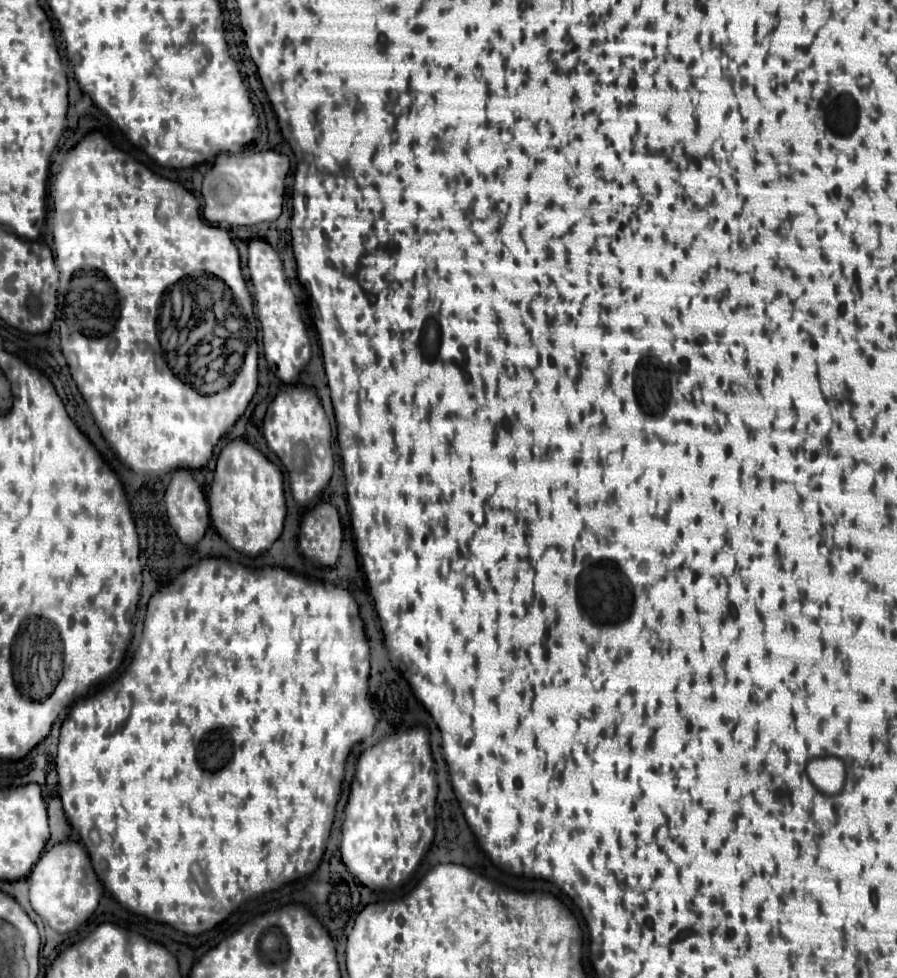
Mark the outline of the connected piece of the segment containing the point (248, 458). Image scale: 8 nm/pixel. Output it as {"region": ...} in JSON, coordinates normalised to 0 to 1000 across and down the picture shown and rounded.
{"region":[[[259,450],[247,458],[241,470],[239,491],[232,501],[232,513],[236,536],[243,546],[259,560],[276,569],[285,569],[299,562],[314,544],[314,534],[319,528],[317,485],[276,450]]]}

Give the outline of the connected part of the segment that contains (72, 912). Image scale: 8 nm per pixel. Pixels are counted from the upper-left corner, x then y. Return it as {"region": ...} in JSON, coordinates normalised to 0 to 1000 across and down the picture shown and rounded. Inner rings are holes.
{"region":[[[87,859],[62,861],[58,867],[49,869],[45,879],[38,883],[31,896],[33,924],[38,933],[62,953],[85,951],[96,943],[109,926],[114,914],[114,902],[109,900],[98,871]]]}

